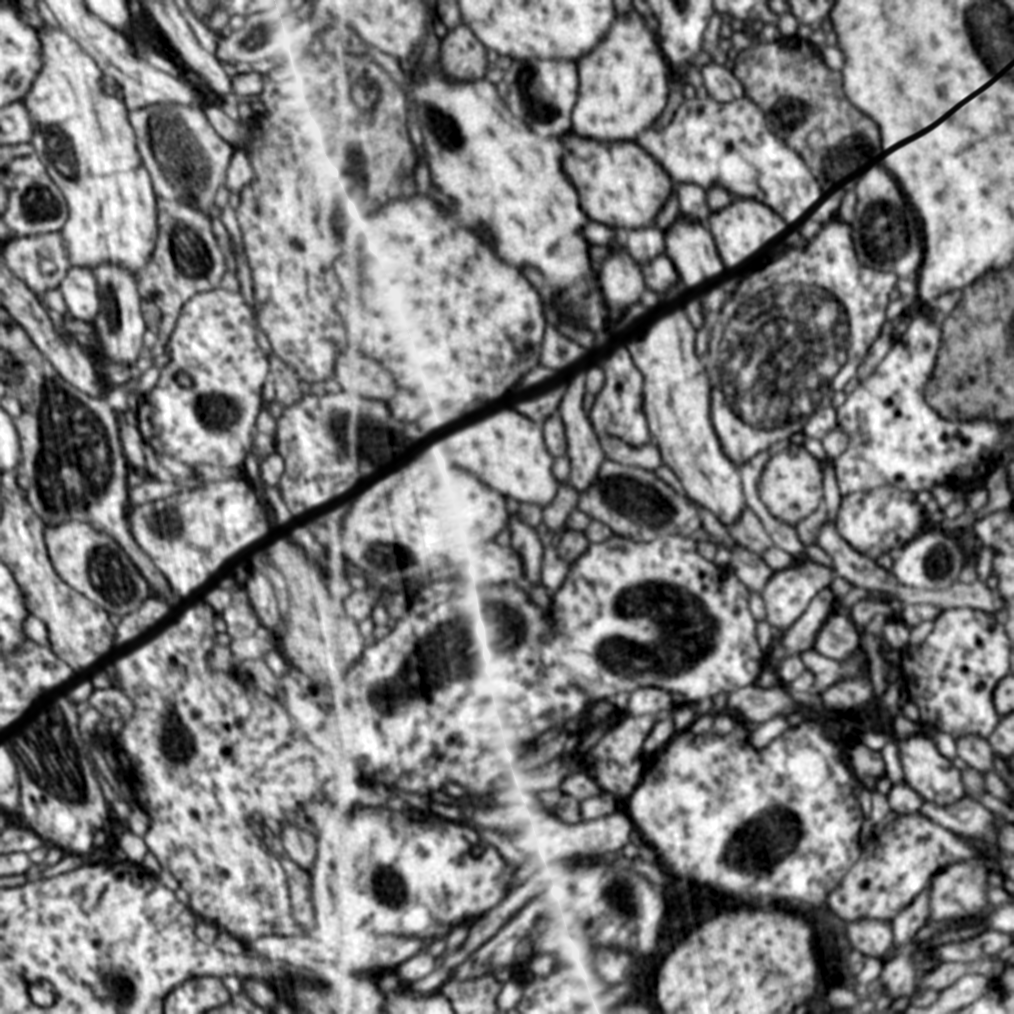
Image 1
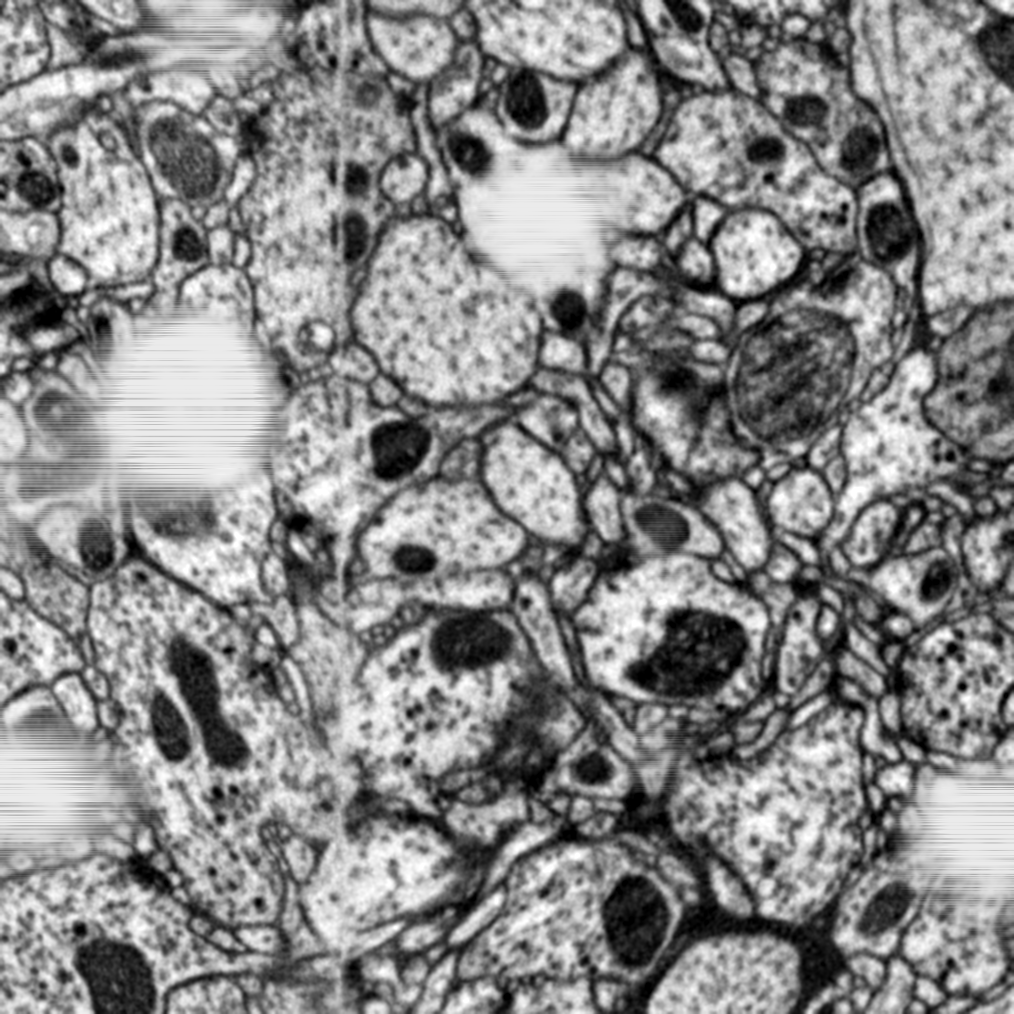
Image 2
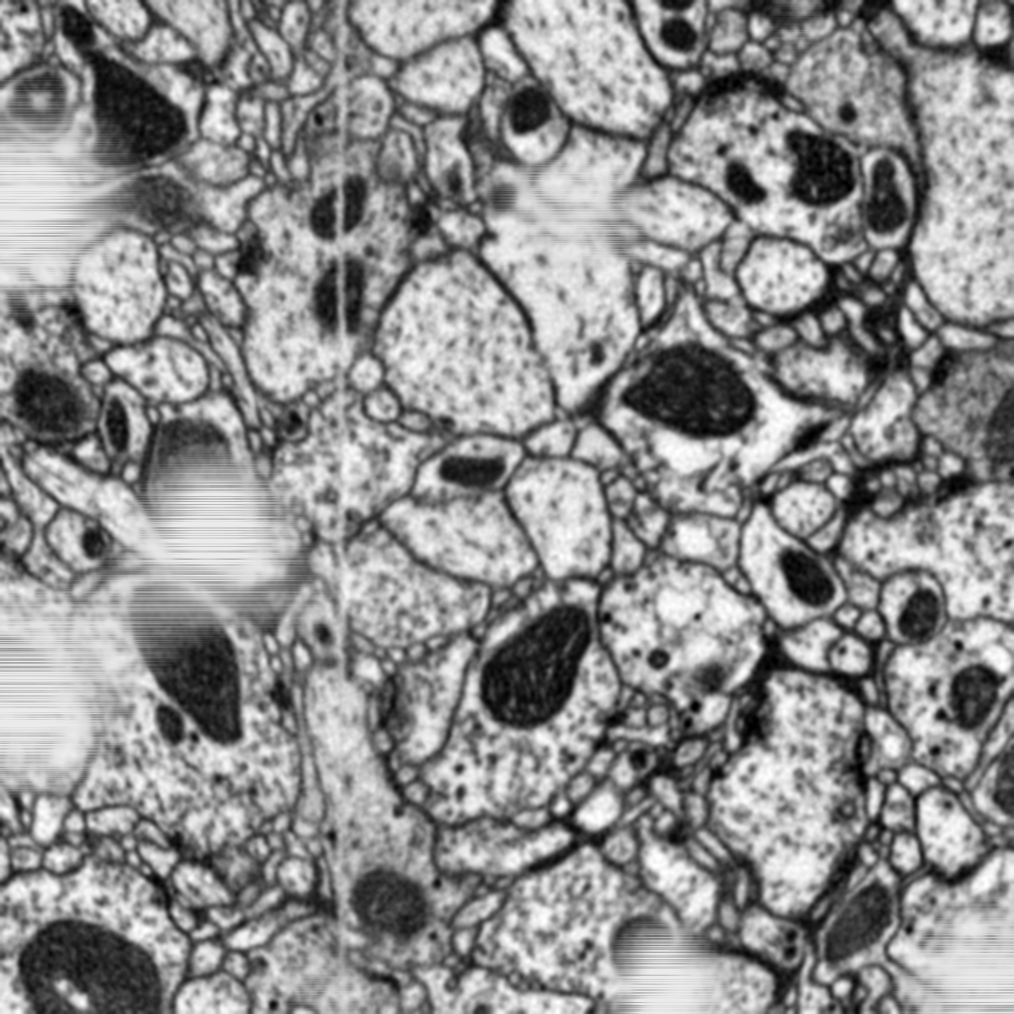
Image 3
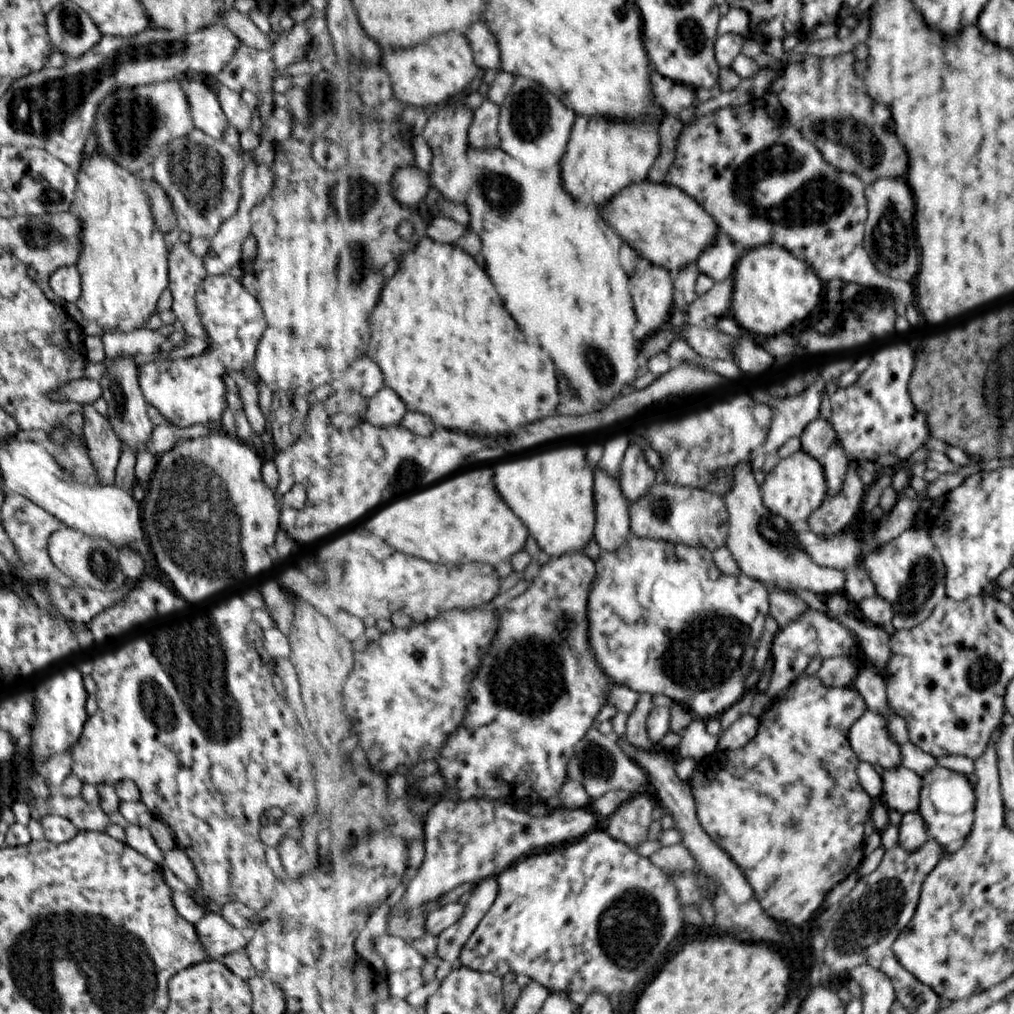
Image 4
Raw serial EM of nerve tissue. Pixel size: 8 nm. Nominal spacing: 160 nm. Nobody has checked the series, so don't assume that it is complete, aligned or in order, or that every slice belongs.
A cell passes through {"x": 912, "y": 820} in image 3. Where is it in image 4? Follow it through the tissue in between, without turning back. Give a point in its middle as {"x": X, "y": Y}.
{"x": 903, "y": 787}

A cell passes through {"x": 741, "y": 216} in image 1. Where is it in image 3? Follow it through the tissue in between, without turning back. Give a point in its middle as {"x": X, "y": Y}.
{"x": 782, "y": 277}

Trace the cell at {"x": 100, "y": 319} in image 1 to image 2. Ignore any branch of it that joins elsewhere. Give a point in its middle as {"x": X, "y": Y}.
{"x": 111, "y": 328}

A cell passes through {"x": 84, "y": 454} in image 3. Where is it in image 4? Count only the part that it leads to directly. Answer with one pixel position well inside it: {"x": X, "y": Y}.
{"x": 103, "y": 445}

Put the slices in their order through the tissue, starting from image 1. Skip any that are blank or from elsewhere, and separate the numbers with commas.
1, 2, 4, 3

